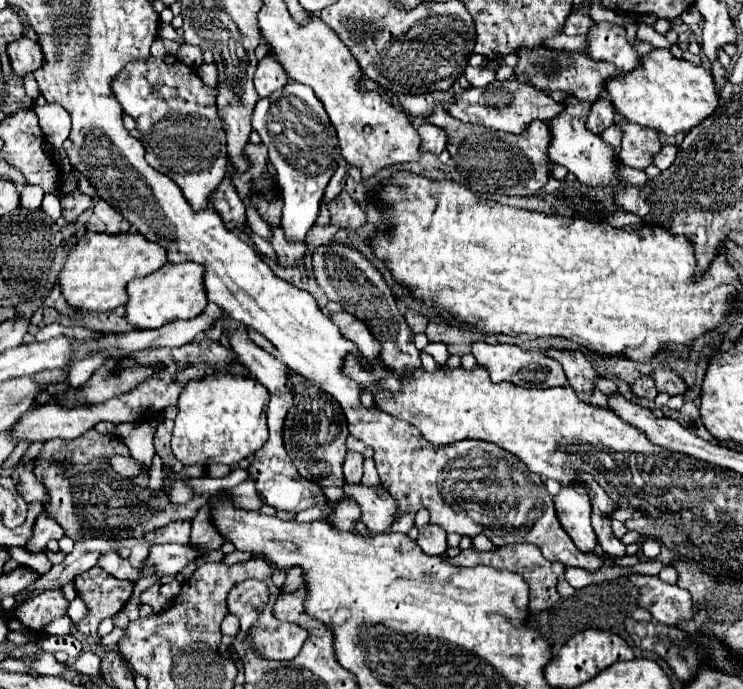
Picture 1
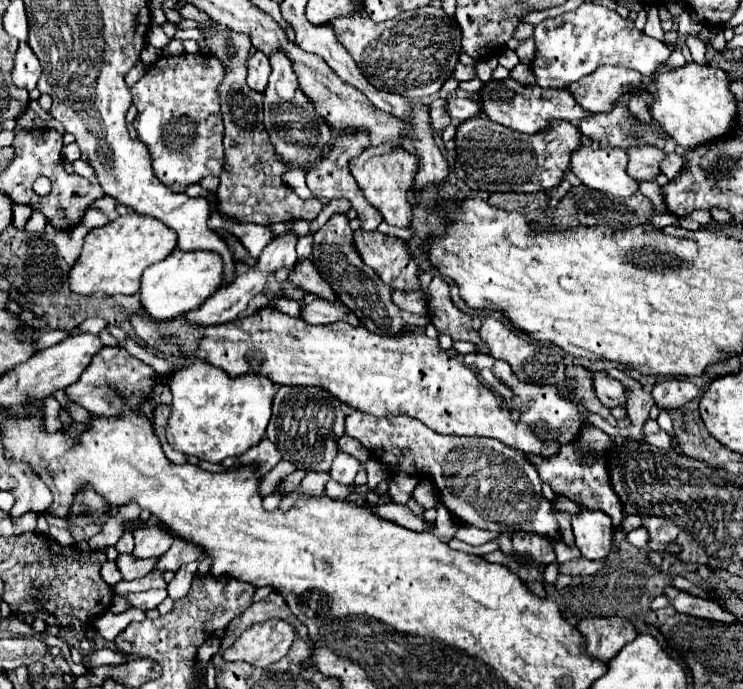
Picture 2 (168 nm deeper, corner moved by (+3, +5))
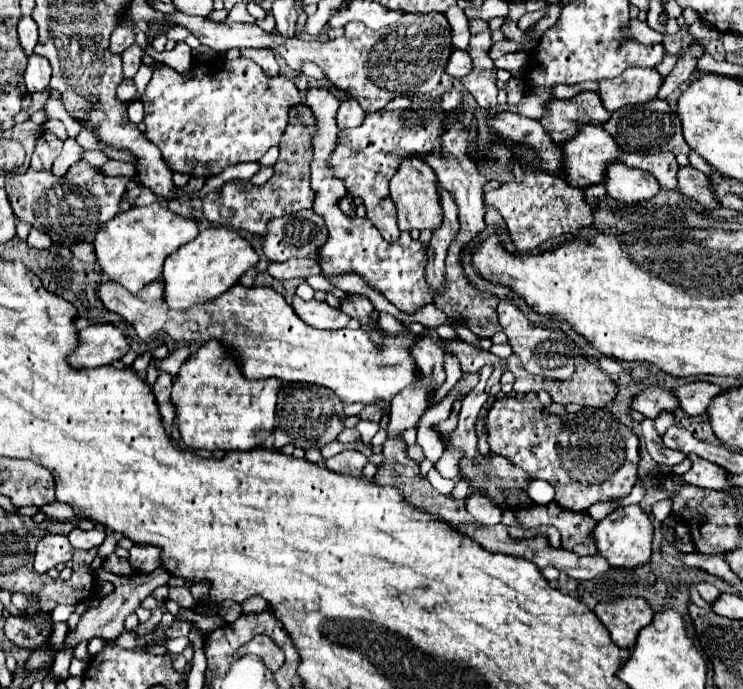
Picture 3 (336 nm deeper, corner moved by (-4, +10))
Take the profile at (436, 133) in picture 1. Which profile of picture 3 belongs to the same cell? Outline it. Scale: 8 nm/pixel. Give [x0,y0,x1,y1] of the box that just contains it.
[440,89,462,111]

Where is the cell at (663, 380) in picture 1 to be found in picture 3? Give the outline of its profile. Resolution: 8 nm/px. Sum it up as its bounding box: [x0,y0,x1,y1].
[674,381,722,417]

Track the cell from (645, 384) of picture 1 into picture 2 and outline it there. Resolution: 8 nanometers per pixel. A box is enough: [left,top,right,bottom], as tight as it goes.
[611,370,655,440]

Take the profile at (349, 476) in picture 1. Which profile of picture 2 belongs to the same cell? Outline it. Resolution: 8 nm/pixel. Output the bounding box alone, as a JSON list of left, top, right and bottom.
[331,452,359,484]

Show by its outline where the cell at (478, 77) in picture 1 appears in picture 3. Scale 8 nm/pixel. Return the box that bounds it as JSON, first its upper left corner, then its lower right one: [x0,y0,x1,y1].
[446,49,470,79]

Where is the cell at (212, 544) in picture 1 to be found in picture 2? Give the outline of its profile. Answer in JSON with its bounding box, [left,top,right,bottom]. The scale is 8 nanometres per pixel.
[157,538,203,570]

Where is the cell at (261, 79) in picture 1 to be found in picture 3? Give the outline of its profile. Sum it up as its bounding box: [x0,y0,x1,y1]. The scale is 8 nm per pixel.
[240,49,278,77]

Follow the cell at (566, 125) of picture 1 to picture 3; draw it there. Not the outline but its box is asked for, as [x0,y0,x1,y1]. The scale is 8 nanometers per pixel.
[604,161,660,203]

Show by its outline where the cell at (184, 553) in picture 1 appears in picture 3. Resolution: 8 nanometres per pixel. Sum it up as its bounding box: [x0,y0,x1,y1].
[102,553,130,575]

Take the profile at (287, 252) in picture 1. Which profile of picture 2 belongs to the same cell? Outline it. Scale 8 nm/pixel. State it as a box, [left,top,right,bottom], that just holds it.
[289,258,337,300]

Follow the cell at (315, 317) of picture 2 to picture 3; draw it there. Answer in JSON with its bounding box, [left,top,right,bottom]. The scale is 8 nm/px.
[290,295,350,331]

